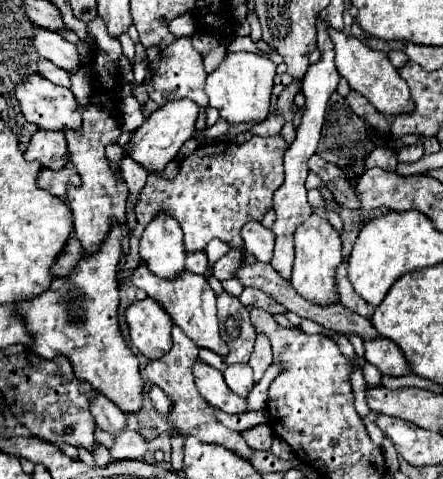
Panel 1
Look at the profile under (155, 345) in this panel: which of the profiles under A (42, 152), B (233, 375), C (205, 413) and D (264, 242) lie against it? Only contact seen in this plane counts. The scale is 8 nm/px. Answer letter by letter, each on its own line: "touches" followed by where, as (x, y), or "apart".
A: apart
B: apart
C: touches (170, 348)
D: apart

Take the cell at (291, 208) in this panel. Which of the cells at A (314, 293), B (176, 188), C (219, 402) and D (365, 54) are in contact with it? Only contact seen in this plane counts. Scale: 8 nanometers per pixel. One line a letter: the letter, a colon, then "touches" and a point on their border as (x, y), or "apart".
A: touches (294, 244)
B: touches (283, 176)
C: apart
D: touches (335, 54)

